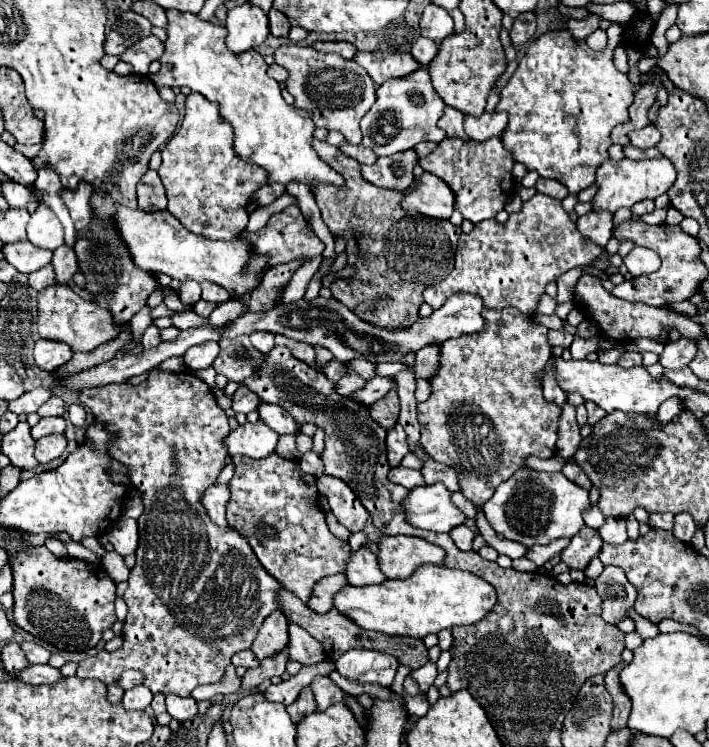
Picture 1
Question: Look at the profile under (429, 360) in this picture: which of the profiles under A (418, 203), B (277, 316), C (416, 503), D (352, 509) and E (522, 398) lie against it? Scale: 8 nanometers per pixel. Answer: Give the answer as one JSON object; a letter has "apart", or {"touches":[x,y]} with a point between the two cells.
{"A":"apart","B":{"touches":[427,345]},"C":"apart","D":"apart","E":{"touches":[438,361]}}

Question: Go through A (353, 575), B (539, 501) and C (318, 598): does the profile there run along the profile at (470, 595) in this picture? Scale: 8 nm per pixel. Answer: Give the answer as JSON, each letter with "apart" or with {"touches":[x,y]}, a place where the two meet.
{"A":{"touches":[366,584]},"B":"apart","C":{"touches":[336,592]}}

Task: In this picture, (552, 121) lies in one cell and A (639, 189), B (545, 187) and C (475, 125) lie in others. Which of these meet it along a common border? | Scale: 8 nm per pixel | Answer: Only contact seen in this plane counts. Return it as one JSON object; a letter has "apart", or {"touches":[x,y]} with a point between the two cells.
{"A":{"touches":[598,168]},"B":{"touches":[557,180]},"C":{"touches":[507,119]}}

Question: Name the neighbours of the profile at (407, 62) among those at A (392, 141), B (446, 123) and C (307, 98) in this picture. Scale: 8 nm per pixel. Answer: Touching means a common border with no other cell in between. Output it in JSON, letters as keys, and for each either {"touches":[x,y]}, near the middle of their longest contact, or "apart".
{"A":{"touches":[399,77]},"B":"apart","C":{"touches":[366,71]}}

